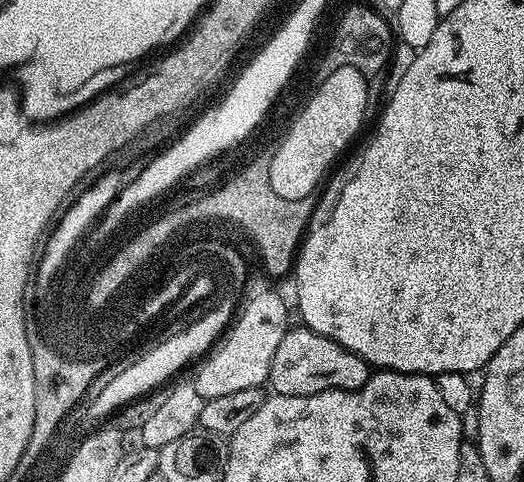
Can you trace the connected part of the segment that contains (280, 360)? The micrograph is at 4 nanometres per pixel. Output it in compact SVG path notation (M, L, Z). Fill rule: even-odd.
M303 324L294 325L279 340L279 349L276 350L274 358L271 359L271 372L269 373L268 389L273 394L283 396L315 396L315 392L327 392L328 390L358 390L367 384L371 367L364 362L355 352L340 346L335 340L323 336L319 332L309 330Z

